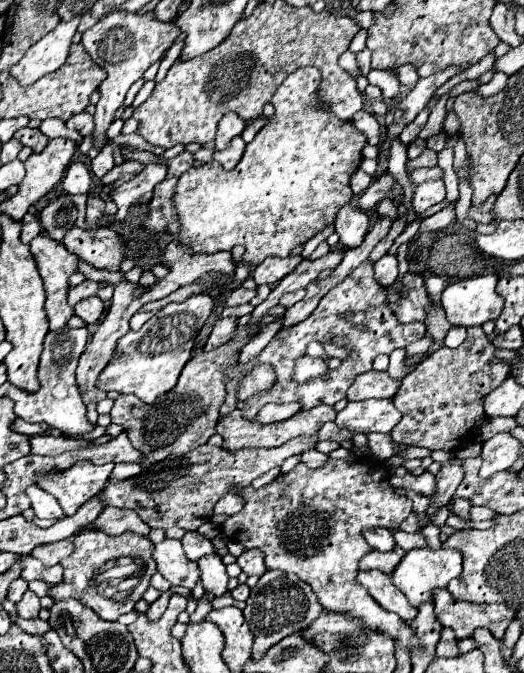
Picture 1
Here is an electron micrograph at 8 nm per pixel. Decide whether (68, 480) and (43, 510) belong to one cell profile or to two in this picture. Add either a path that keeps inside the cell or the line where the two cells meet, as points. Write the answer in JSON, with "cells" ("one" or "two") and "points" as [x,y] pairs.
{"cells":"two","points":[[38,485],[48,494],[54,495],[57,498],[66,516]]}

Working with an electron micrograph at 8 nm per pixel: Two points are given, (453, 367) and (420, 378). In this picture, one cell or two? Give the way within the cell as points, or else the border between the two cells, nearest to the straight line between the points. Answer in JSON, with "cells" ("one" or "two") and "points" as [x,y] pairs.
{"cells":"one","points":[[438,384]]}

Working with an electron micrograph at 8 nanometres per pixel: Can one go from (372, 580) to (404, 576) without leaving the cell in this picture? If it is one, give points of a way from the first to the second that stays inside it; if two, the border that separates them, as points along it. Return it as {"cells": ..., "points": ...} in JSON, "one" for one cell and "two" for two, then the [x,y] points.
{"cells":"two","points":[[391,574],[391,579],[393,580],[393,583],[399,589],[401,589],[403,593],[405,593],[407,599],[415,606],[415,609],[418,610]]}

